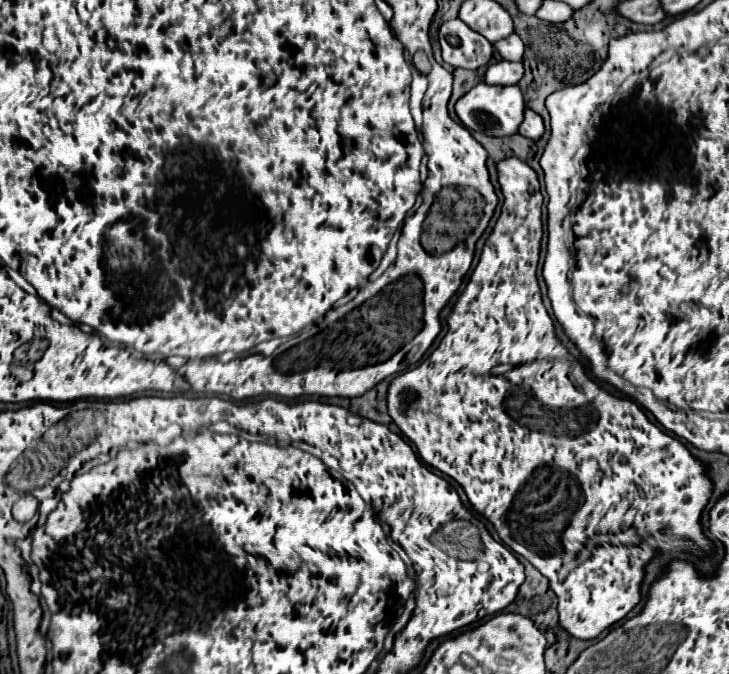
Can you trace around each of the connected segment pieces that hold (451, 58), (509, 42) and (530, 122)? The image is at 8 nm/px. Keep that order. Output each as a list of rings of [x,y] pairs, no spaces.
[[[450,19],[440,27],[440,47],[442,59],[448,65],[468,71],[486,67],[494,51],[486,37],[472,31],[460,19]]]
[[[512,33],[508,39],[502,39],[494,47],[502,55],[502,59],[506,59],[506,61],[522,61],[524,43],[522,43],[522,39],[516,33]]]
[[[526,109],[526,113],[524,113],[524,121],[522,121],[518,133],[524,135],[526,139],[538,141],[538,139],[544,135],[544,123],[542,123],[540,115],[536,115],[532,109]]]

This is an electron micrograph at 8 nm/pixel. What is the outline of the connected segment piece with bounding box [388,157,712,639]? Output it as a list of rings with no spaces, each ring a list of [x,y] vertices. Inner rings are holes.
[[[510,157],[510,159],[504,159],[498,163],[498,181],[502,185],[502,195],[504,195],[502,215],[498,217],[494,231],[490,233],[492,239],[486,239],[480,263],[476,265],[476,269],[468,281],[466,291],[458,297],[458,301],[456,301],[456,305],[448,317],[448,333],[440,341],[438,349],[432,351],[430,357],[422,361],[422,365],[398,375],[390,383],[388,413],[390,413],[392,421],[400,427],[400,431],[416,445],[422,461],[436,467],[438,471],[450,475],[452,479],[456,479],[464,487],[474,510],[478,514],[484,515],[494,525],[502,543],[508,545],[518,555],[522,555],[524,559],[528,559],[550,581],[550,589],[558,597],[560,625],[570,635],[574,635],[578,639],[594,639],[604,629],[608,629],[616,621],[624,619],[632,611],[632,607],[640,601],[640,583],[644,577],[642,567],[648,561],[648,557],[642,557],[640,545],[628,547],[622,543],[614,543],[616,539],[612,539],[612,535],[622,531],[626,525],[634,525],[634,529],[638,529],[638,535],[640,537],[644,535],[642,537],[644,543],[648,545],[648,541],[650,541],[650,547],[654,547],[654,545],[658,545],[660,549],[682,547],[684,539],[686,539],[686,549],[690,549],[694,553],[710,551],[712,543],[702,535],[698,517],[700,517],[700,513],[708,501],[708,495],[712,491],[712,483],[706,475],[706,467],[700,461],[696,461],[690,455],[690,451],[676,437],[664,433],[654,423],[650,423],[648,417],[644,415],[644,411],[632,399],[626,399],[626,397],[622,399],[622,397],[610,395],[608,391],[600,389],[588,375],[584,375],[582,367],[574,367],[576,361],[572,359],[568,349],[562,347],[562,343],[558,341],[558,337],[554,333],[554,323],[552,323],[552,319],[546,313],[546,307],[542,303],[538,277],[536,277],[536,265],[538,265],[538,257],[540,257],[540,239],[543,235],[542,205],[544,201],[540,192],[538,175],[524,161]],[[608,535],[612,541],[610,545],[598,541],[600,537],[608,537]]]

